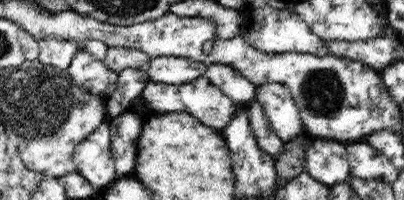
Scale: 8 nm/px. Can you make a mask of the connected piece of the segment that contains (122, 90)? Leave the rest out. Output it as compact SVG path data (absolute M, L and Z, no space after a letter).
M126 68L117 74L117 89L105 98L108 119L131 110L132 103L141 97L144 86L150 80L147 72L138 68Z

